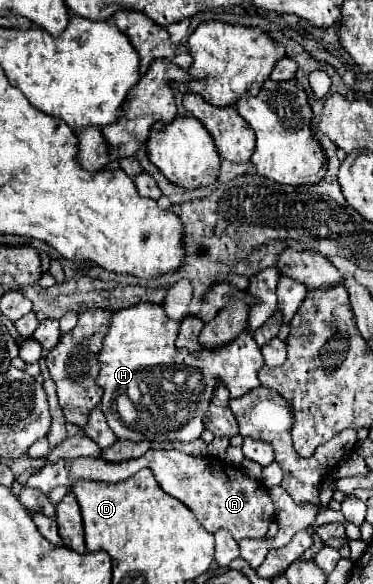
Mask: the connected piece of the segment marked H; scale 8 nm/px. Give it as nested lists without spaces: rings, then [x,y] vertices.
[[[266,268],[250,276],[250,286],[246,288],[246,292],[254,296],[248,316],[250,328],[246,328],[242,336],[236,336],[232,344],[226,344],[226,348],[206,352],[206,348],[200,346],[198,356],[186,352],[186,348],[176,348],[176,320],[170,320],[156,304],[138,302],[114,314],[98,358],[98,384],[104,388],[100,410],[112,432],[132,442],[194,442],[204,430],[202,418],[218,384],[224,384],[232,398],[240,398],[258,388],[258,372],[264,366],[264,358],[260,346],[254,342],[254,330],[258,330],[276,310],[278,280],[280,272],[276,268]]]

